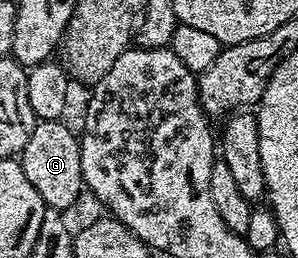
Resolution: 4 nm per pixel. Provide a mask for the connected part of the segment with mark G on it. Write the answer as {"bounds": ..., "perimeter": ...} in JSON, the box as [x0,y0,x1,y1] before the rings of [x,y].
{"bounds":[18,119,85,212],"perimeter":[[[42,119],[37,122],[36,128],[30,133],[30,141],[26,141],[19,153],[18,162],[30,185],[38,189],[38,197],[42,197],[45,208],[71,212],[80,194],[85,194],[80,141],[77,132],[72,132],[60,119]]]}

